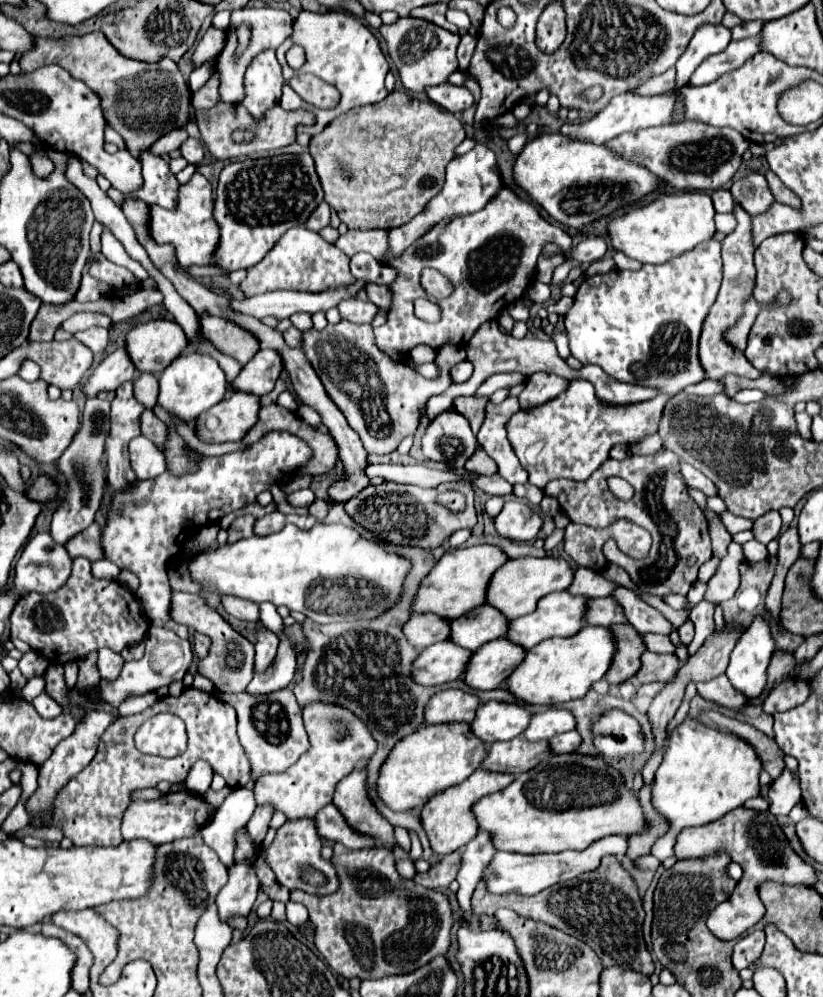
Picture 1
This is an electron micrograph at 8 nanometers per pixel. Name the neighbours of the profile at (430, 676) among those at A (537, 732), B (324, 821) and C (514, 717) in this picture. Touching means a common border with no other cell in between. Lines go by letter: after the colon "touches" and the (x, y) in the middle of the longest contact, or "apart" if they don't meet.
A: apart
B: apart
C: apart

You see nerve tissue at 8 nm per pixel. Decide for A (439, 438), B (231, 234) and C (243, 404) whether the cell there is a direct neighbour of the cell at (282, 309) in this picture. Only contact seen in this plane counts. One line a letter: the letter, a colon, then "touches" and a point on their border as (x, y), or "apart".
A: apart
B: apart
C: apart

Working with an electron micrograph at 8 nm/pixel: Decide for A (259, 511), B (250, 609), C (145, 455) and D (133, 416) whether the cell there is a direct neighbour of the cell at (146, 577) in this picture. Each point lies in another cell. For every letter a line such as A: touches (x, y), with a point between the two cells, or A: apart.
A: touches (245, 505)
B: apart
C: touches (153, 479)
D: touches (127, 489)

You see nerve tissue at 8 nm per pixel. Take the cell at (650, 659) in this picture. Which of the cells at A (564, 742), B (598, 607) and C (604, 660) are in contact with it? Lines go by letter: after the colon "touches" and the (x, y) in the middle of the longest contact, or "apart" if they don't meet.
A: apart
B: apart
C: apart

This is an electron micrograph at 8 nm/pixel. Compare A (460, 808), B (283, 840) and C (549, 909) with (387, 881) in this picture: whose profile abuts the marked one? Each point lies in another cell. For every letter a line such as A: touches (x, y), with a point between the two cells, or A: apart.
A: apart
B: touches (323, 895)
C: apart

